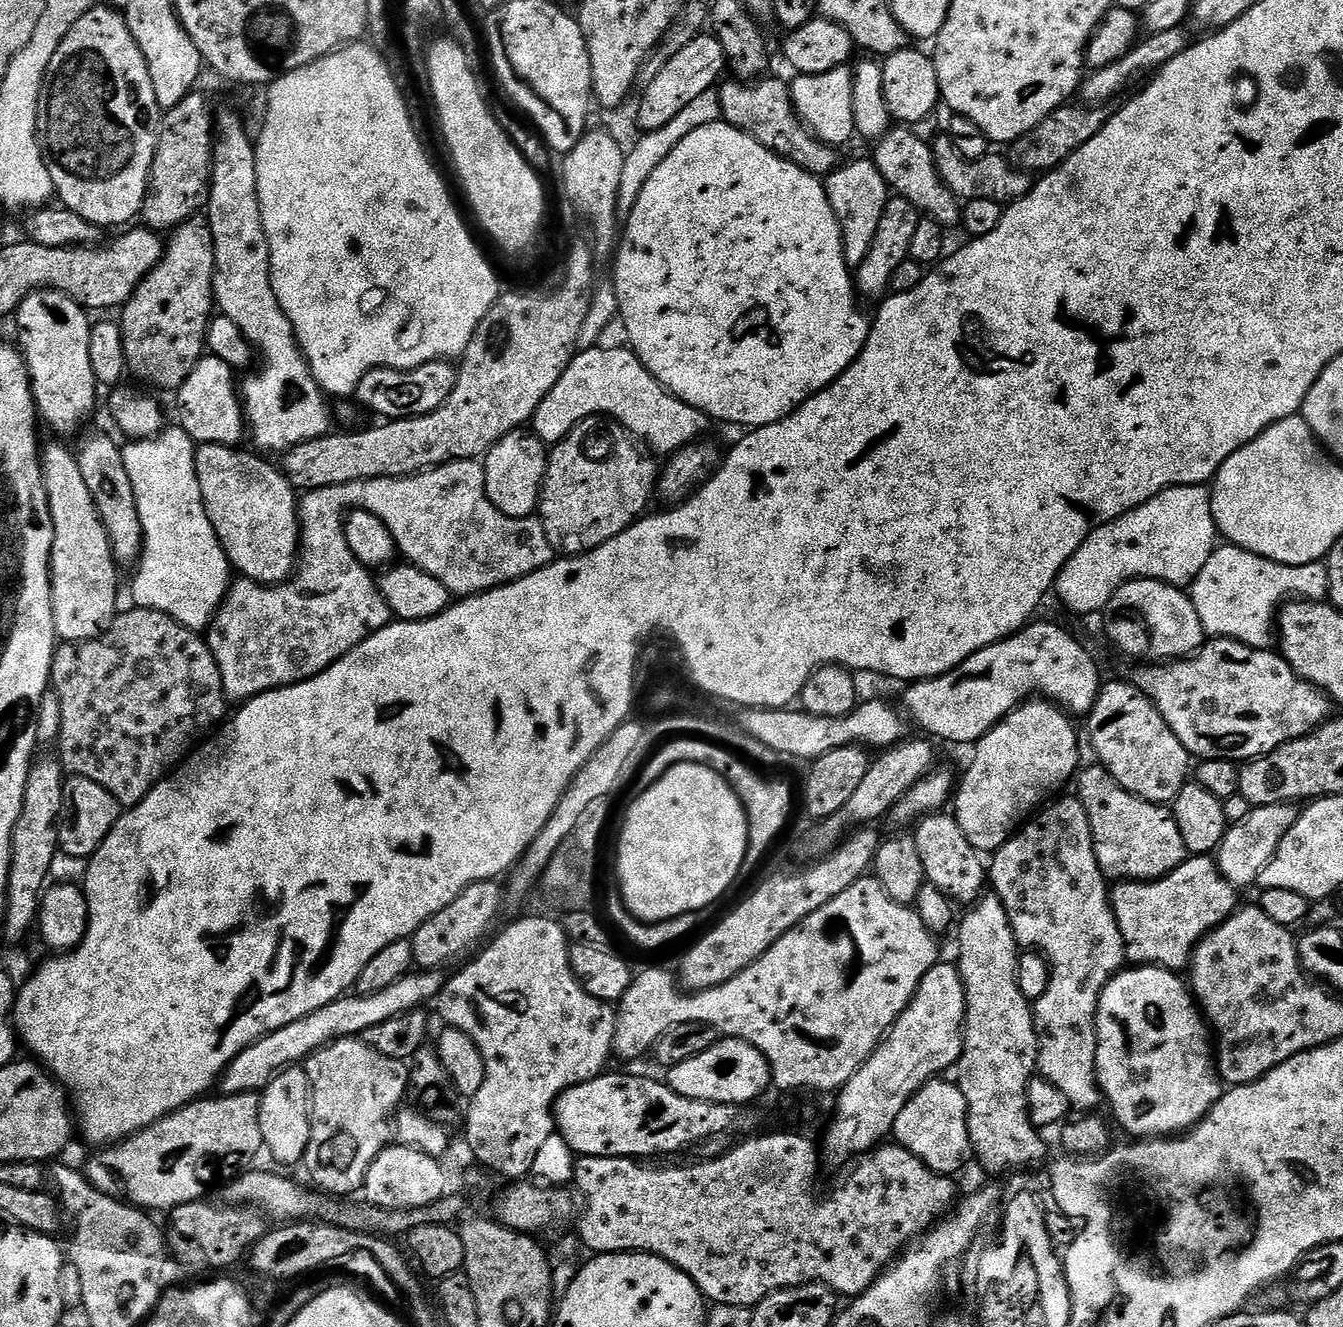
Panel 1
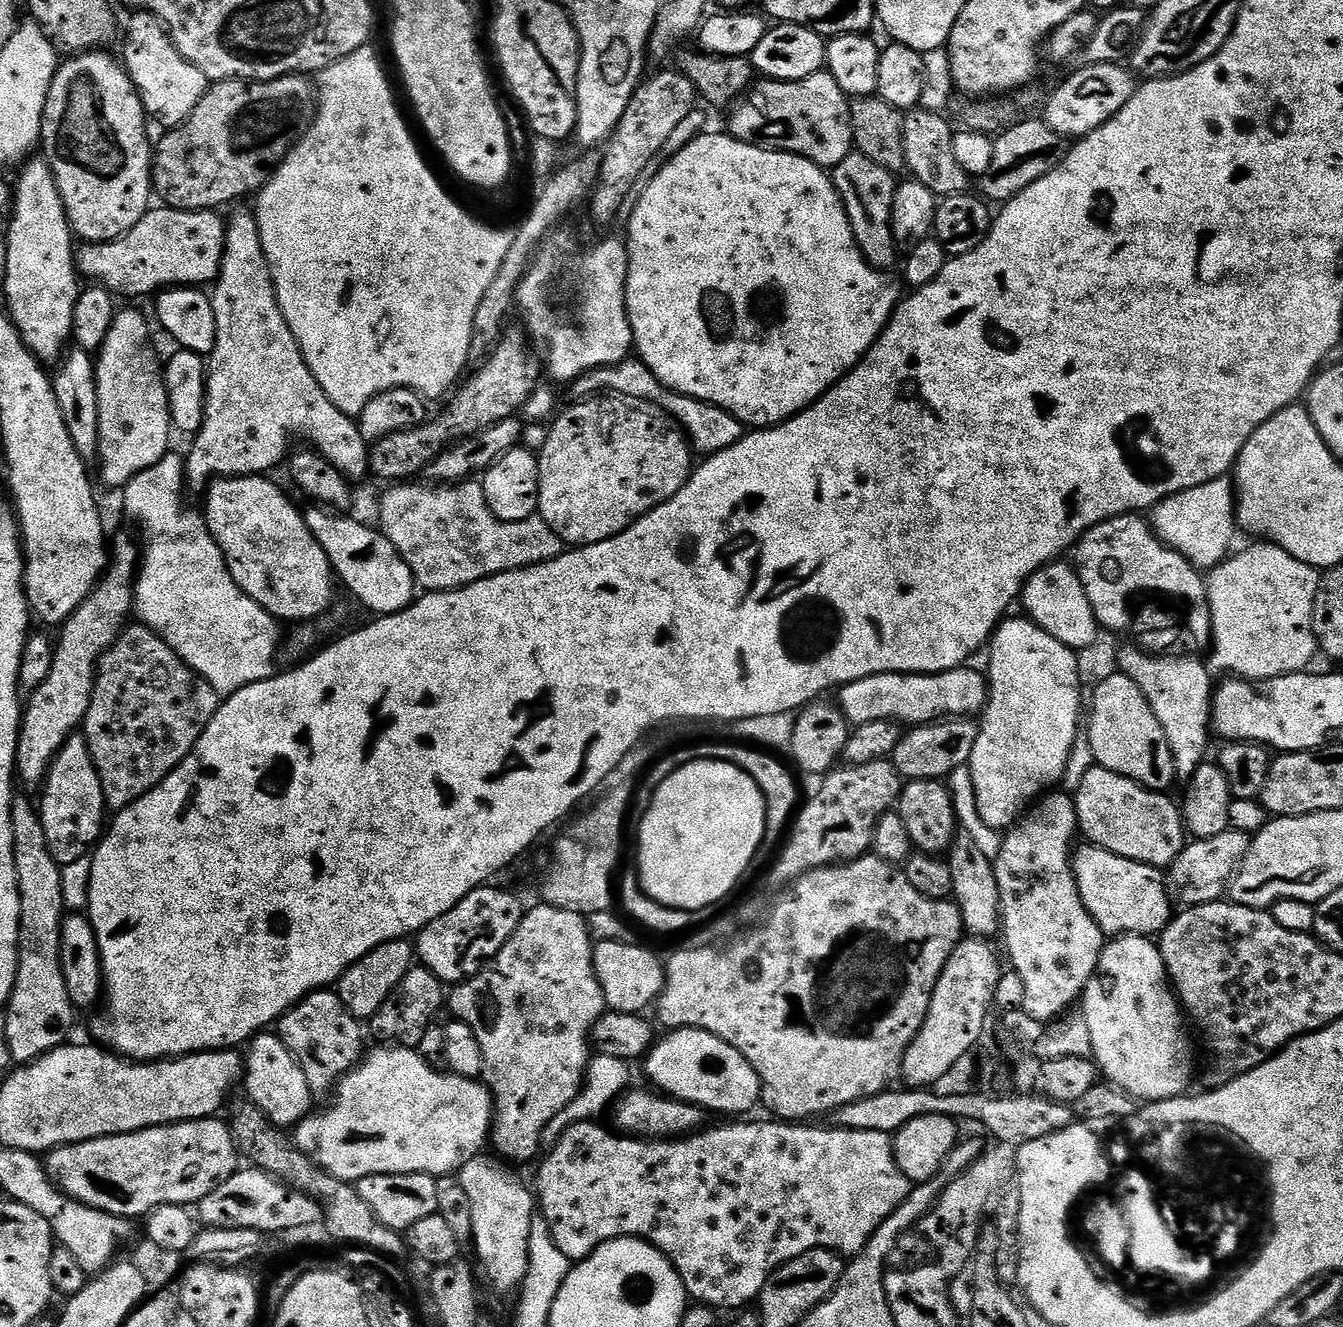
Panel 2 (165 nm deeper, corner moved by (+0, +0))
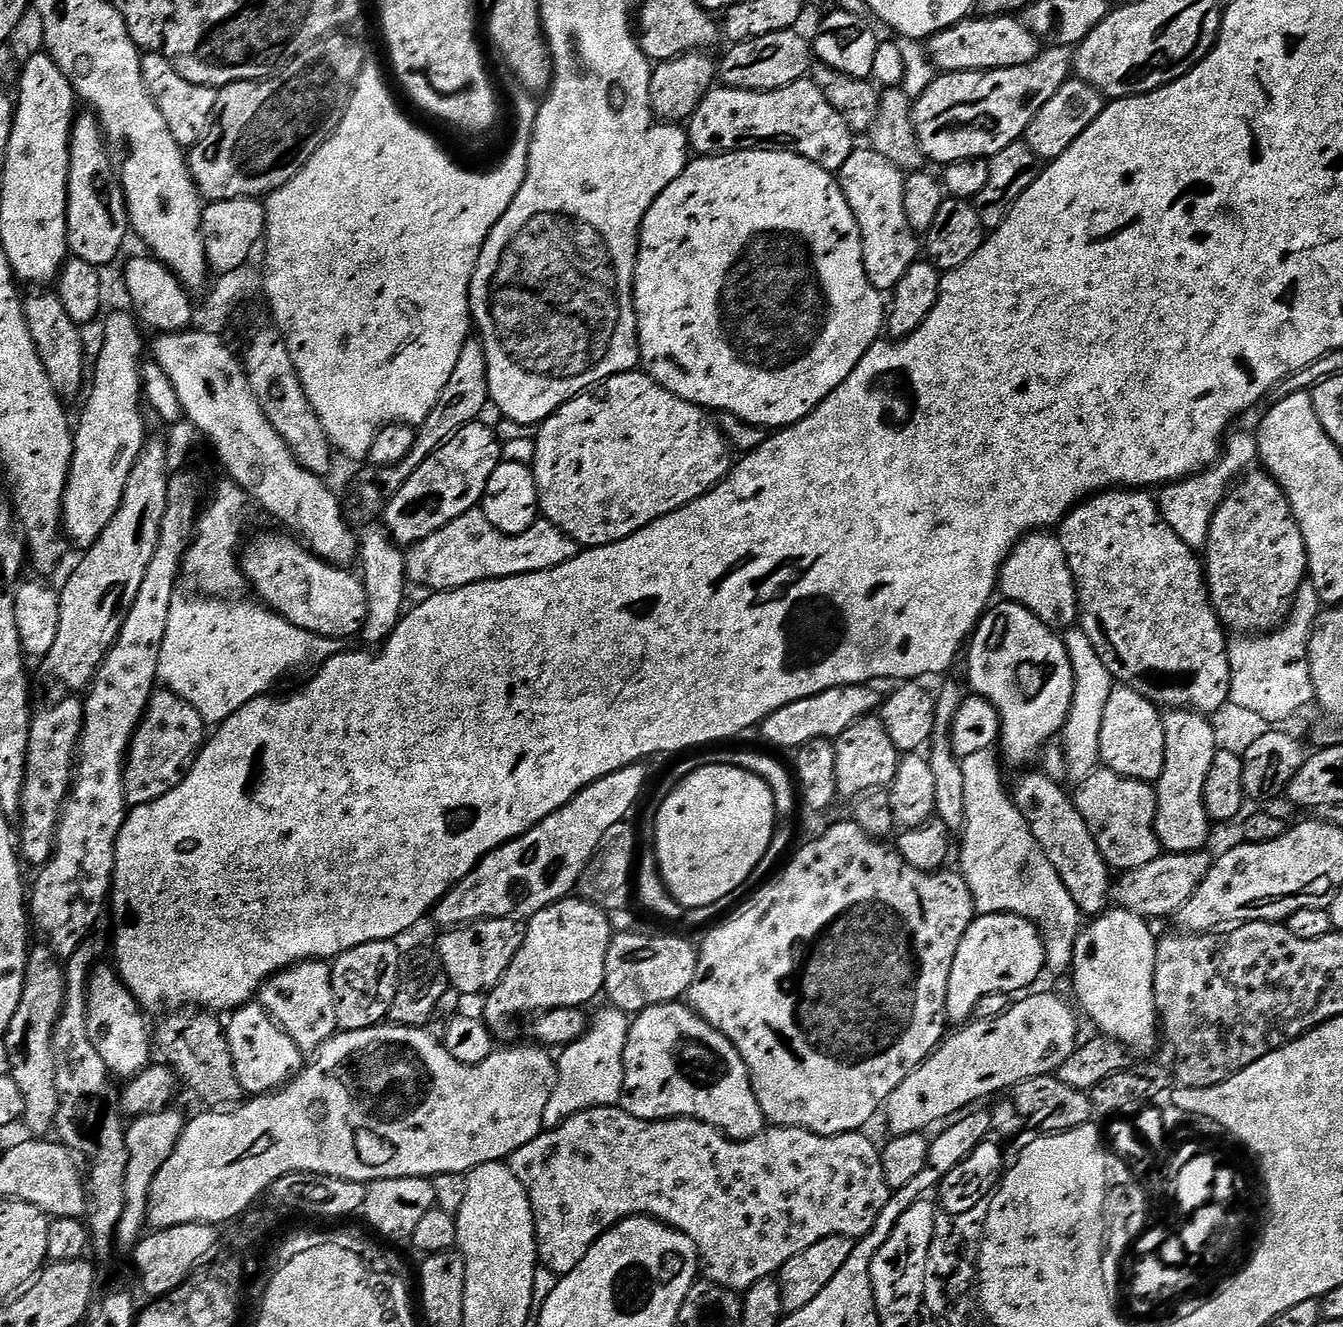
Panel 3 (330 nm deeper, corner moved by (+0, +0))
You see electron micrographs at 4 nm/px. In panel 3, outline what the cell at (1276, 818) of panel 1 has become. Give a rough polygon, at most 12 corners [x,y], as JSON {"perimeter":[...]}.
{"perimeter":[[1164,852],[1119,873],[1114,900],[1145,918],[1175,917],[1213,853]]}

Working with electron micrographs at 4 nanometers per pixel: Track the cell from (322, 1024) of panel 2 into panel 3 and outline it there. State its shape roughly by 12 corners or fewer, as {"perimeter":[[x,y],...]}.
{"perimeter":[[301,960],[258,1002],[305,1054],[338,1031],[332,965]]}

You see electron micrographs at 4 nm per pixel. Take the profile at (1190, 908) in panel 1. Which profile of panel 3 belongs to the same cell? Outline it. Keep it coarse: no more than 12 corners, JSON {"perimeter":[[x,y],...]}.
{"perimeter":[[1027,772],[1010,792],[1080,913],[1109,911],[1110,869],[1075,799]]}

